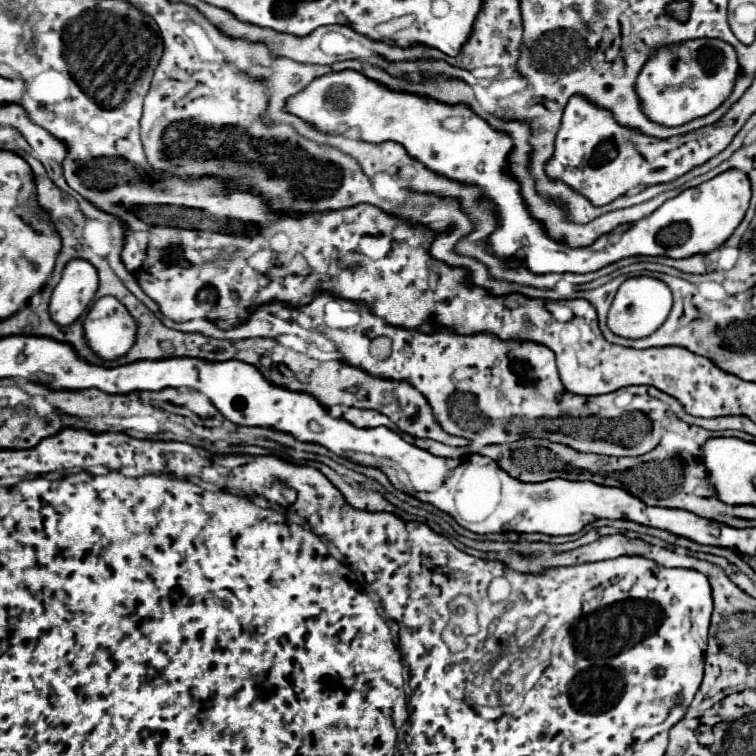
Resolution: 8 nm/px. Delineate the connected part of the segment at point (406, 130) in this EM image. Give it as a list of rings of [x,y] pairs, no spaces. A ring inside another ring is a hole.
[[[343,70],[313,80],[307,88],[287,98],[283,110],[325,134],[345,134],[351,128],[359,128],[363,142],[397,142],[431,172],[461,184],[479,186],[481,196],[495,204],[497,218],[497,226],[487,238],[487,250],[509,268],[527,268],[531,274],[587,274],[627,256],[689,258],[693,254],[707,254],[733,234],[751,200],[749,178],[741,170],[727,170],[697,188],[683,190],[679,196],[661,204],[653,214],[633,224],[617,226],[587,248],[569,248],[551,242],[551,238],[531,222],[531,214],[527,214],[527,206],[523,206],[523,198],[519,198],[519,186],[507,178],[507,154],[513,148],[513,140],[507,134],[491,130],[483,118],[475,116],[475,112],[463,104],[447,106],[409,92],[395,92],[363,78],[363,74],[355,70]]]

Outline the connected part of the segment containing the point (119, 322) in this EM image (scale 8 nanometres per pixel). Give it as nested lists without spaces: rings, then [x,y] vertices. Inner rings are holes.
[[[103,296],[87,312],[83,332],[89,348],[99,358],[117,360],[135,344],[137,322],[115,296]]]

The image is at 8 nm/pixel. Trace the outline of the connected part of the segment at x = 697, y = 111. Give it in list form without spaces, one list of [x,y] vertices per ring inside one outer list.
[[[699,38],[657,48],[641,68],[635,80],[635,92],[643,114],[651,122],[661,126],[681,126],[719,108],[733,90],[735,74],[739,74],[735,50],[723,40]]]

